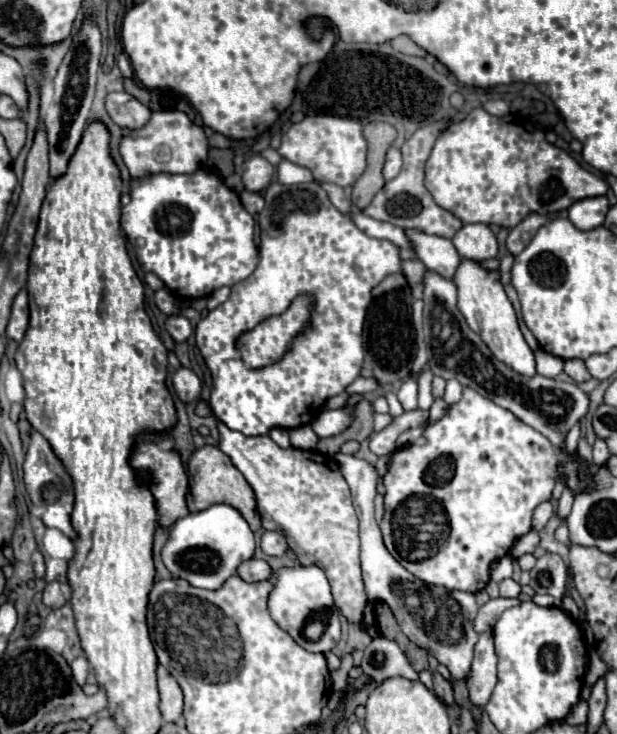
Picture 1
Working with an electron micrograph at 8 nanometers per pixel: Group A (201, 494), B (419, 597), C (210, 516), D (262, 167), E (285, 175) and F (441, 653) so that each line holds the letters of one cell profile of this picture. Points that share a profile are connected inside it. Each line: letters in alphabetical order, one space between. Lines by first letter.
A
B F
C
D
E

